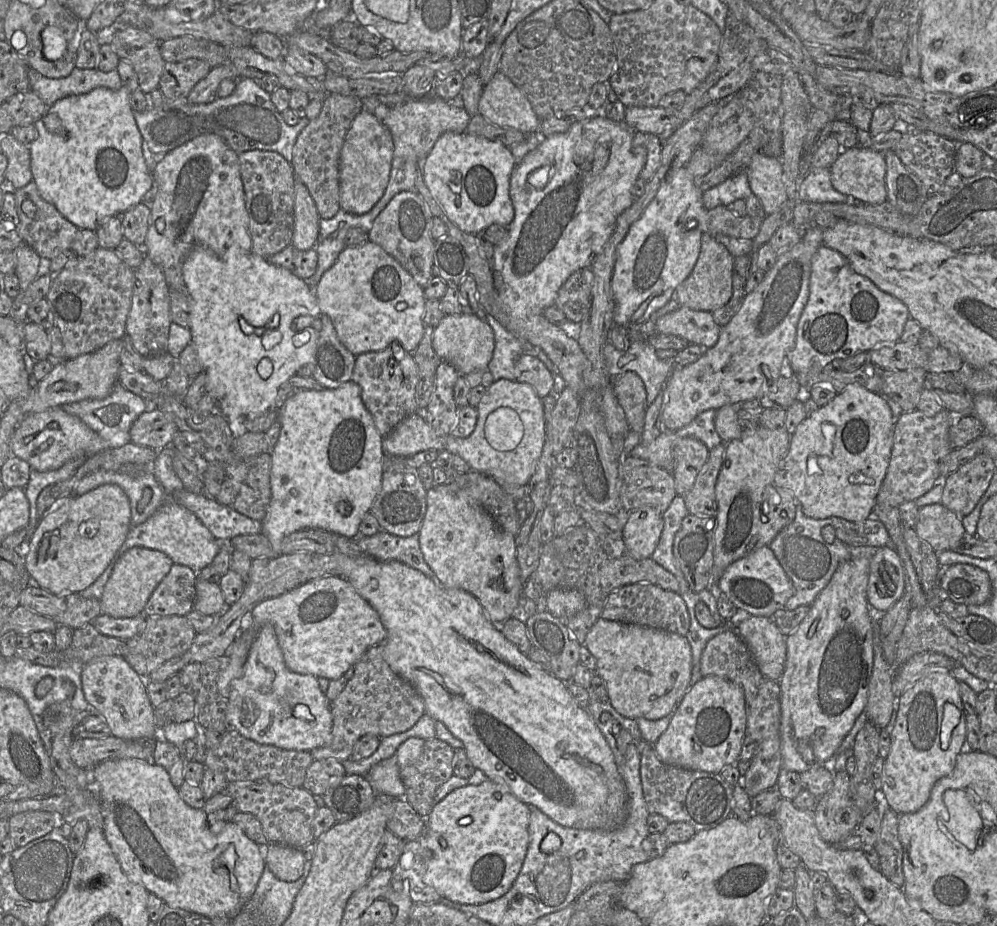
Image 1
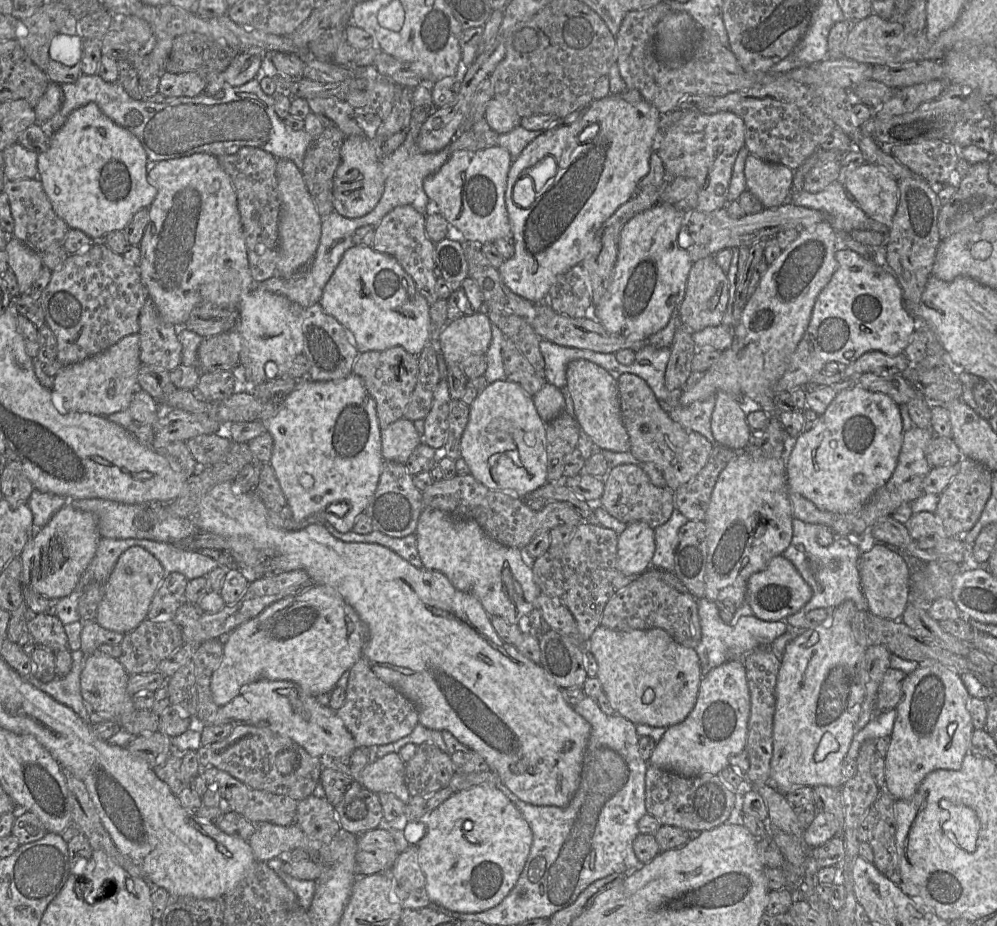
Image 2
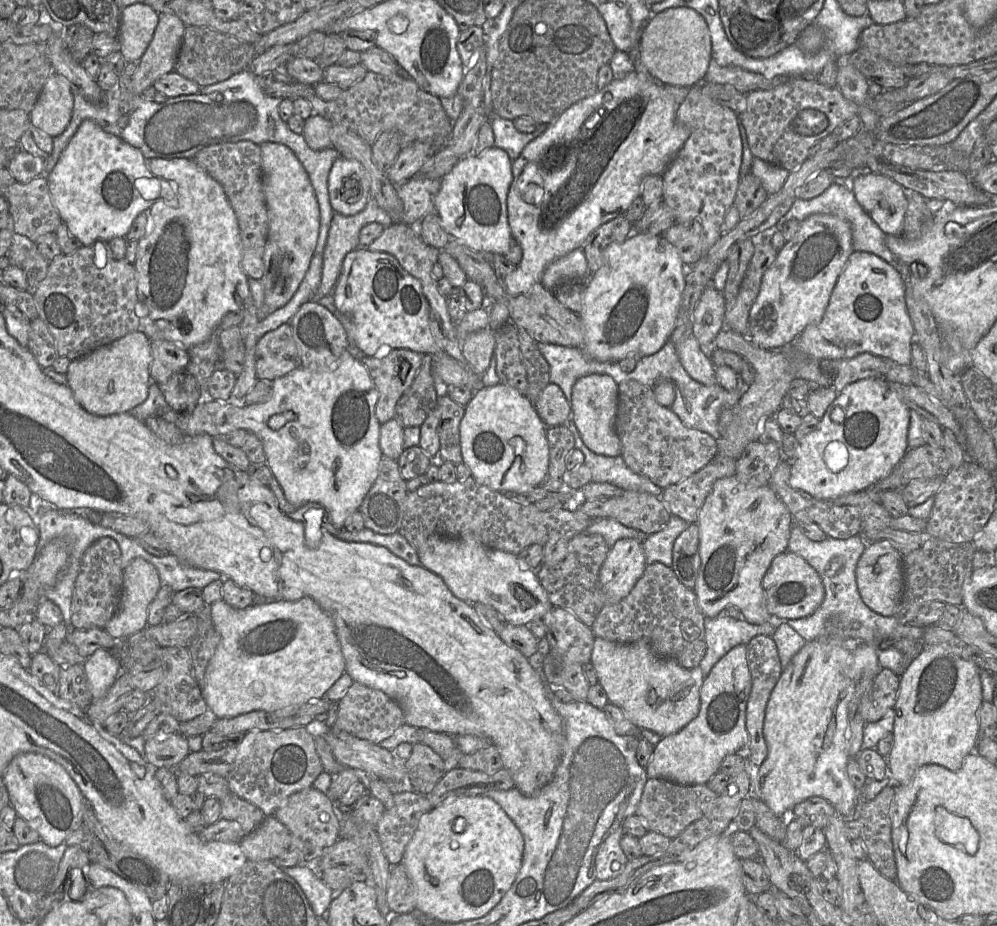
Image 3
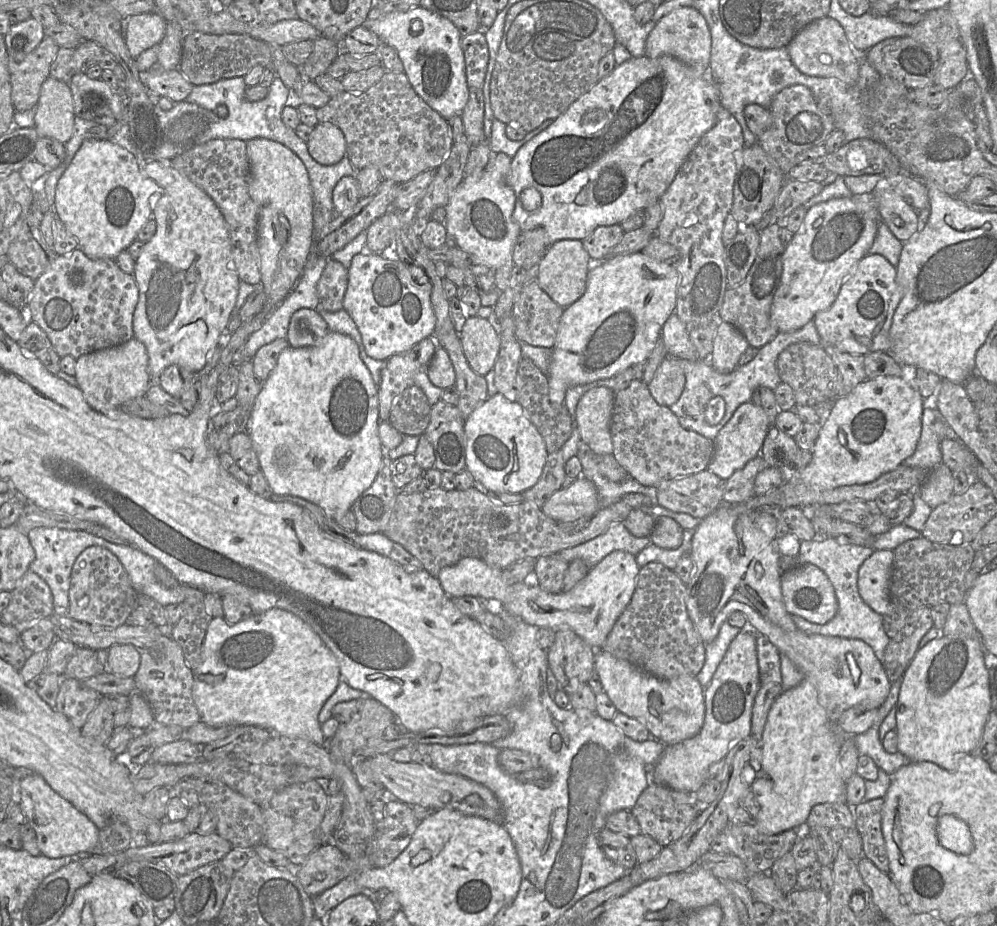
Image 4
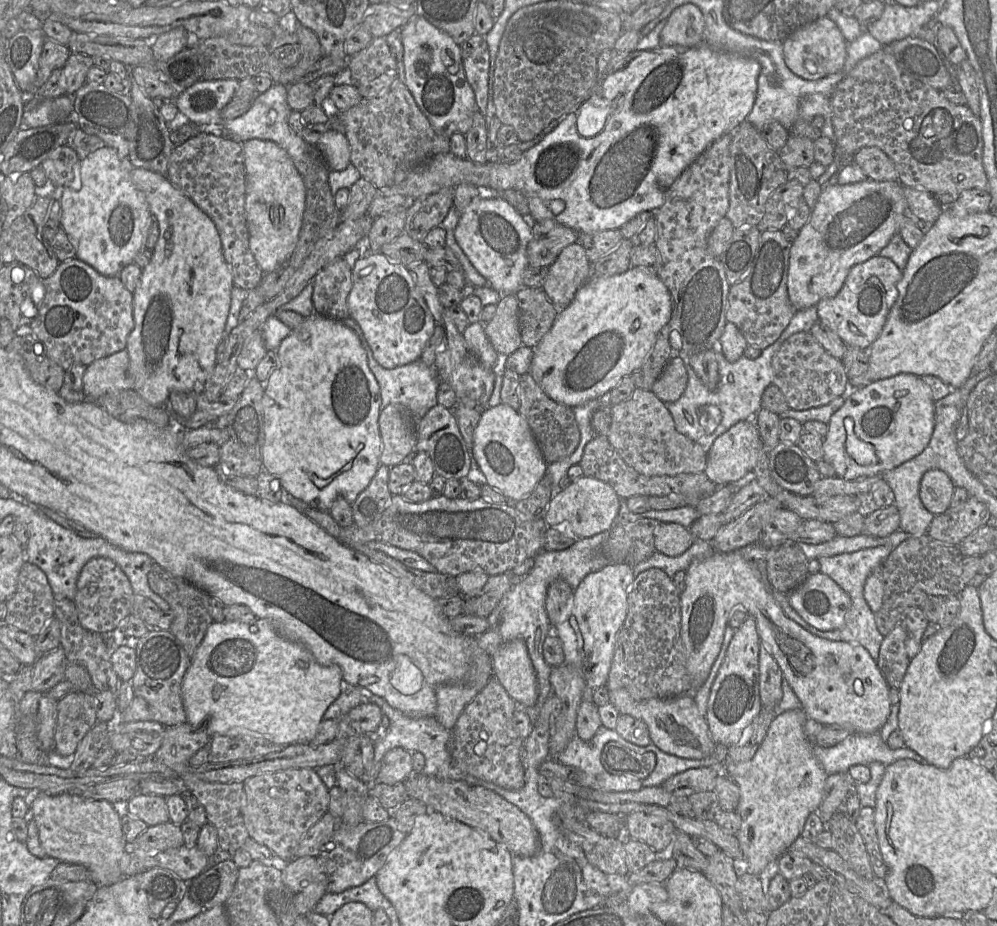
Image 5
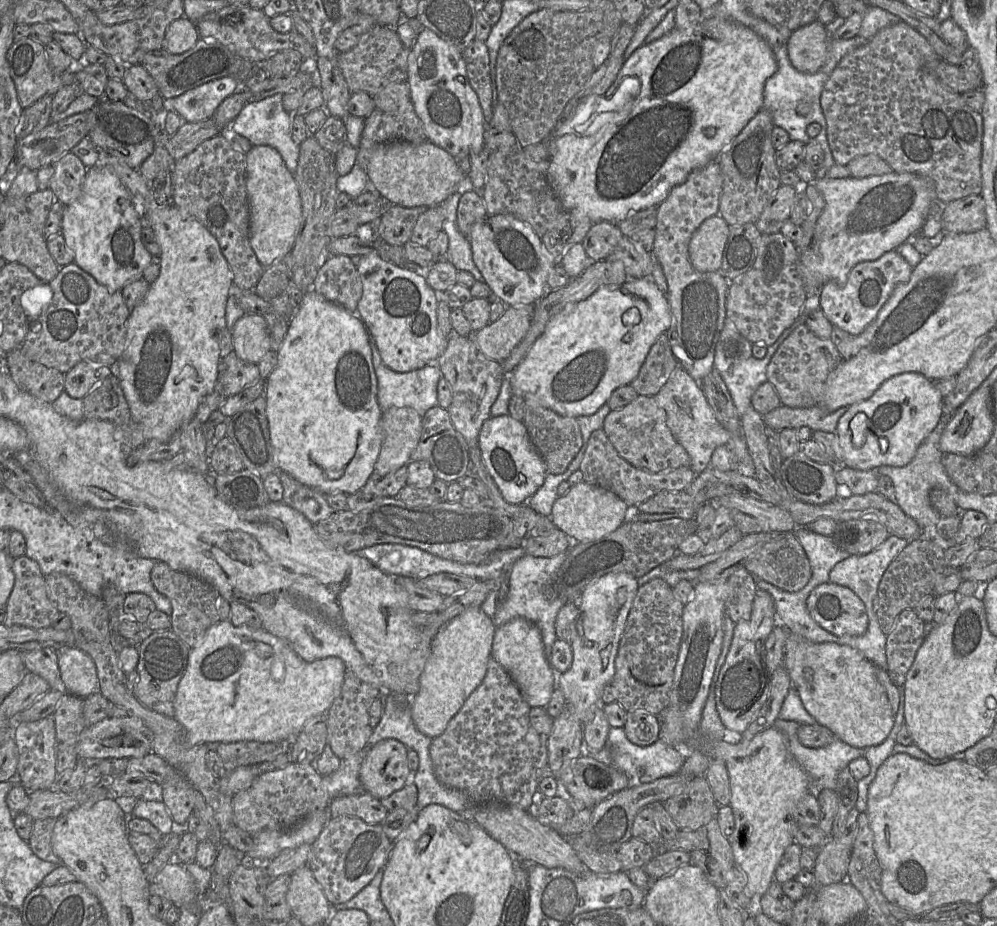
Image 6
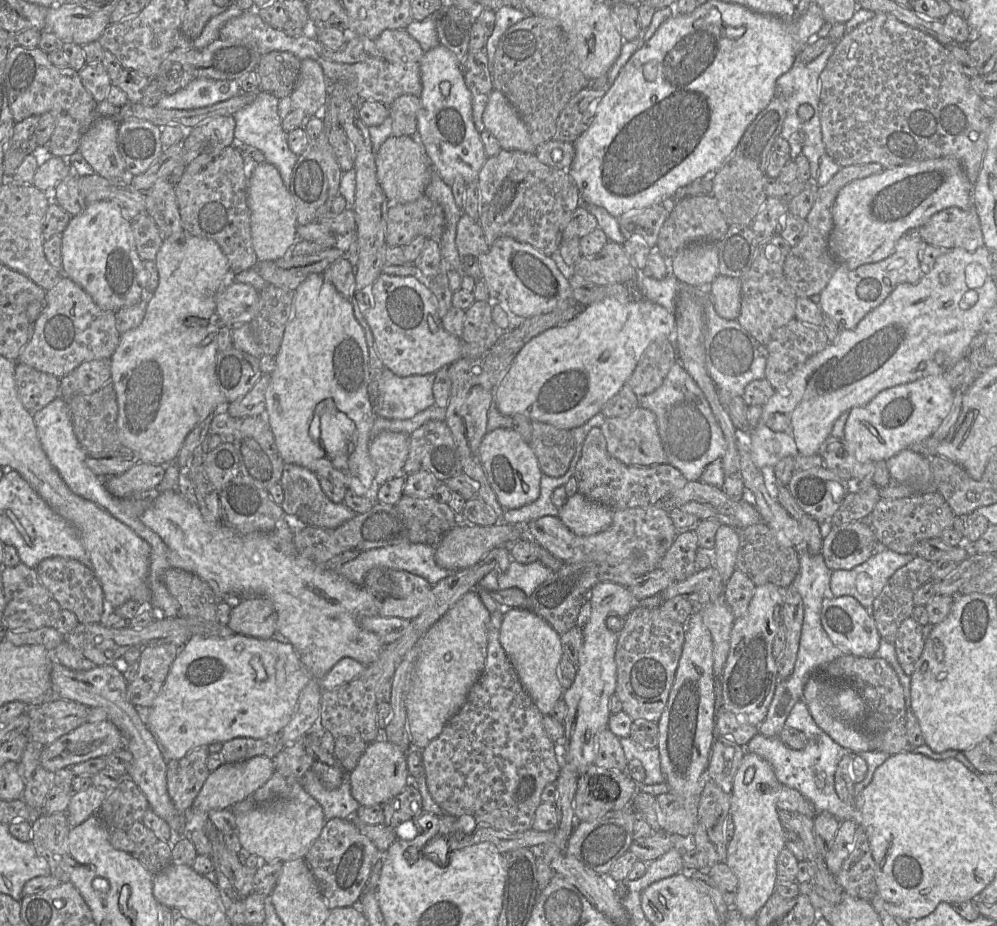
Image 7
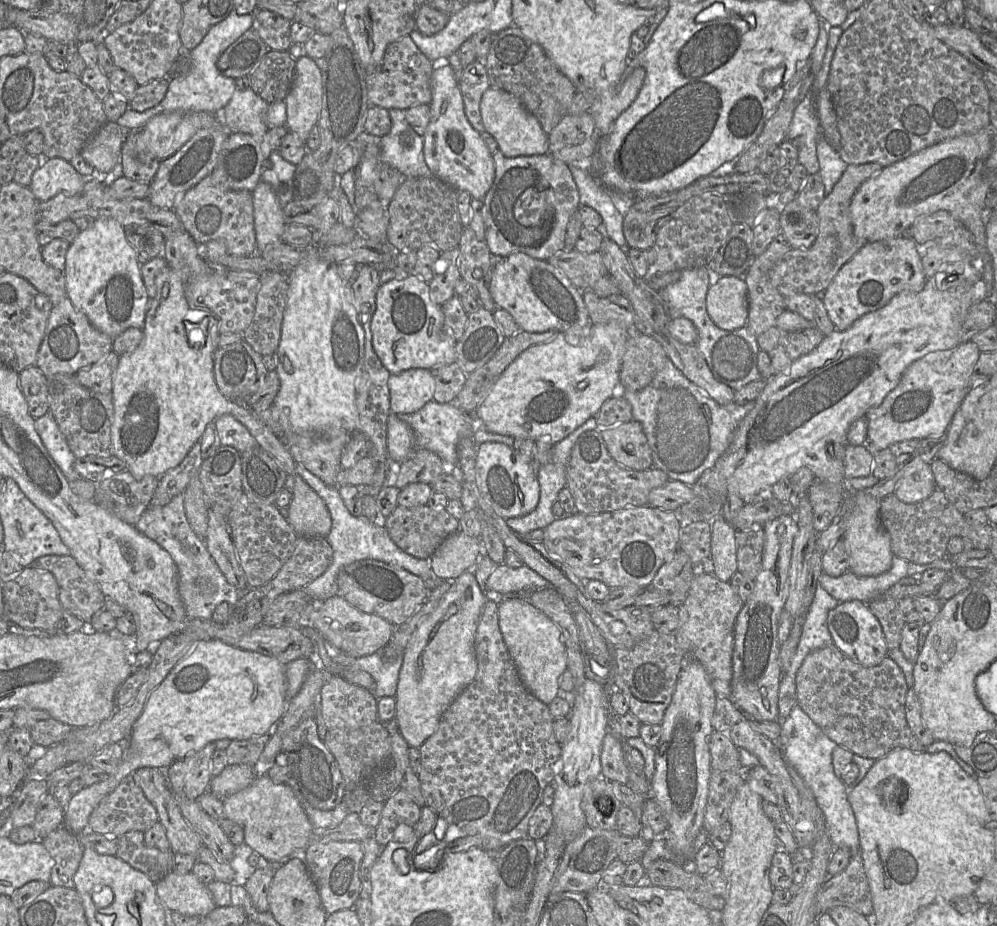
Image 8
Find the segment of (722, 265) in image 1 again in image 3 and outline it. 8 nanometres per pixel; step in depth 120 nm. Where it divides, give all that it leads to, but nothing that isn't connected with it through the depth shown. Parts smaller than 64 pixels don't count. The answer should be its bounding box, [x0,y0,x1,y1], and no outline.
[693,284,726,357]

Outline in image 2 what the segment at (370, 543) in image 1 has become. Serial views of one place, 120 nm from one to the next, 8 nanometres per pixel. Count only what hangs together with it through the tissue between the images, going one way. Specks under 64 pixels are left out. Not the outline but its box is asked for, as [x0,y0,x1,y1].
[324,523,423,568]

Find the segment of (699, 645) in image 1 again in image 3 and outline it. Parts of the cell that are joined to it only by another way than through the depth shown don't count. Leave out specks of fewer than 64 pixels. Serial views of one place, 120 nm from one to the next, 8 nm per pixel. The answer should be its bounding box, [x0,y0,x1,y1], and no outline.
[699,613,782,678]

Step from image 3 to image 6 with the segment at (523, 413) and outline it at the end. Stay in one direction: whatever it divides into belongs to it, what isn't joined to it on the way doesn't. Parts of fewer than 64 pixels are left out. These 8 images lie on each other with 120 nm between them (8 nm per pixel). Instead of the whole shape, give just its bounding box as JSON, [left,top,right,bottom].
[478,414,547,504]

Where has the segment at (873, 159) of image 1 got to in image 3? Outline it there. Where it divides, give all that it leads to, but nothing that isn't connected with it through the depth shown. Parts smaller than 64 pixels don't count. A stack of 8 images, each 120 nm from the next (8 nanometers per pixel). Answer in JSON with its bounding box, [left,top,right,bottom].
[851,168,908,236]

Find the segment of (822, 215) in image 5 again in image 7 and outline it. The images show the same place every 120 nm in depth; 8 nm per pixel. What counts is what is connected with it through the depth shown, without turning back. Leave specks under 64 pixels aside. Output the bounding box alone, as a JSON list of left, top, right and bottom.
[829,157,973,270]

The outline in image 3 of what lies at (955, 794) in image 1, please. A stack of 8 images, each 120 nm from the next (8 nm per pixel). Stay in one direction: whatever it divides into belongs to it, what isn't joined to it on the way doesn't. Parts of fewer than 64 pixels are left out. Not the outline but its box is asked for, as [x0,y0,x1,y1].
[935,806,979,855]

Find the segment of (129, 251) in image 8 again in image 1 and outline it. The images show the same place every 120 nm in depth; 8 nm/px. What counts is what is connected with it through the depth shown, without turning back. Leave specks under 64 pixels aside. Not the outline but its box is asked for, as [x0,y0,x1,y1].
[29,86,152,231]

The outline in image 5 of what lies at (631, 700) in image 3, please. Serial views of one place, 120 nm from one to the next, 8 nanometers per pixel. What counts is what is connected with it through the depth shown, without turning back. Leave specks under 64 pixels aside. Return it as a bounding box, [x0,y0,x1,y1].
[608,688,716,759]

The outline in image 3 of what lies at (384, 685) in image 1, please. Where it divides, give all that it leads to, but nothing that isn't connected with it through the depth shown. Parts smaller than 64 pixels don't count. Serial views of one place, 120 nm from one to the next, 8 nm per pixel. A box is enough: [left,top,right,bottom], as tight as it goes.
[331,682,405,744]

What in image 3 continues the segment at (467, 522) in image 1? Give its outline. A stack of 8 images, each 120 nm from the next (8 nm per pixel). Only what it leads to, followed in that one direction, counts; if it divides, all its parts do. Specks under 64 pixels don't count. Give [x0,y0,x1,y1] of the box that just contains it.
[416,535,553,625]

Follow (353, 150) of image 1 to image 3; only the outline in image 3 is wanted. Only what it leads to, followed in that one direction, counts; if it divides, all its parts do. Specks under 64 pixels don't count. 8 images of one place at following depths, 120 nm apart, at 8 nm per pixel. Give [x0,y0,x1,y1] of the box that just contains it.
[328,157,370,216]

